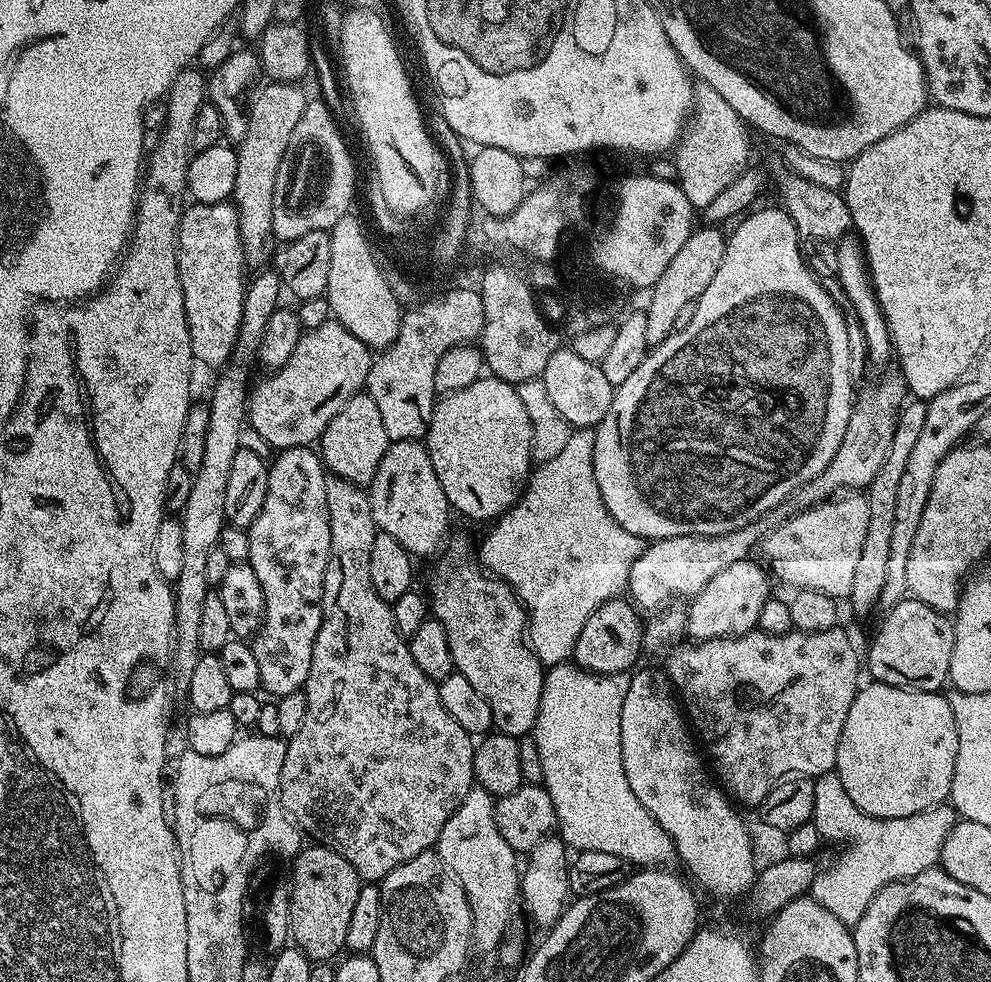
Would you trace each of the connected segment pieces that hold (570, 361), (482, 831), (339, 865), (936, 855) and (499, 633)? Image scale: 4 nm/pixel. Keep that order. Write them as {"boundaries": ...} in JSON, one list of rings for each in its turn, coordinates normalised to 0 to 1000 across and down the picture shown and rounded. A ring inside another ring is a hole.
{"boundaries":[[[[565,352],[559,360],[555,360],[555,369],[551,369],[551,377],[547,384],[551,405],[563,418],[563,422],[578,437],[600,437],[602,432],[612,426],[612,418],[616,418],[620,392],[607,381],[604,371],[591,369],[591,365],[578,356],[576,352]]],[[[477,800],[470,813],[454,829],[446,849],[440,854],[439,867],[463,896],[476,928],[476,960],[479,968],[492,969],[510,956],[509,948],[517,931],[517,920],[522,920],[525,907],[526,881],[521,881],[523,870],[504,848],[499,837],[501,815],[489,802]]],[[[308,863],[300,868],[293,880],[293,957],[313,979],[334,979],[335,974],[342,975],[348,968],[349,946],[353,944],[353,930],[357,927],[357,919],[361,919],[365,897],[345,870],[335,864],[315,863],[319,864]]],[[[843,785],[822,791],[818,838],[832,856],[856,860],[852,864],[852,873],[841,884],[824,887],[817,905],[819,915],[834,923],[846,939],[863,943],[870,931],[874,931],[874,923],[884,913],[887,904],[907,896],[917,896],[948,881],[955,849],[959,849],[966,834],[965,824],[957,817],[910,833],[875,831],[858,817],[858,809],[854,809],[854,800]]],[[[460,554],[454,558],[451,559],[452,574],[441,580],[440,596],[434,602],[435,626],[446,633],[450,642],[450,654],[454,658],[454,668],[458,670],[459,683],[473,692],[474,699],[478,699],[490,715],[494,715],[497,742],[512,749],[532,751],[541,739],[551,680],[531,655],[531,620],[509,592],[489,585],[479,573],[468,574],[472,562],[466,555]]]]}

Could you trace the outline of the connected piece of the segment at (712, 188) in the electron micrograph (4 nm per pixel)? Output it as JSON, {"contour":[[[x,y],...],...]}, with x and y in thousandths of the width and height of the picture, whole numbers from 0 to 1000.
{"contour":[[[710,82],[699,89],[699,111],[680,153],[682,184],[699,213],[708,214],[714,210],[726,195],[737,189],[741,181],[754,171],[757,157],[755,137],[747,117],[725,92]]]}

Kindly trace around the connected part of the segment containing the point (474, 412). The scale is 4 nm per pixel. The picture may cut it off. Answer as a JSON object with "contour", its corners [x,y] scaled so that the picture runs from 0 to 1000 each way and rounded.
{"contour":[[[489,381],[466,397],[445,402],[436,418],[430,455],[438,483],[442,483],[442,491],[446,491],[446,499],[459,520],[461,517],[472,530],[491,532],[508,525],[525,508],[539,477],[537,435],[531,413],[527,413],[522,392],[512,391],[498,382]]]}

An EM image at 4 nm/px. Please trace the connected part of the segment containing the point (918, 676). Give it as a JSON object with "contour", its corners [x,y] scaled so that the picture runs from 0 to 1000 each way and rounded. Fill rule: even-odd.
{"contour":[[[913,609],[891,624],[892,632],[874,664],[874,684],[881,693],[948,705],[958,696],[959,670],[963,666],[965,636],[954,624],[934,617],[934,613]]]}

